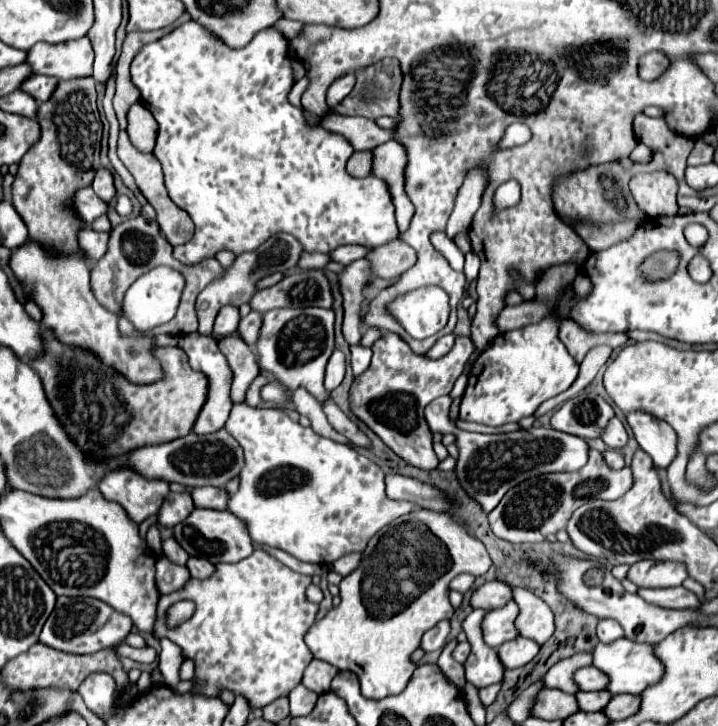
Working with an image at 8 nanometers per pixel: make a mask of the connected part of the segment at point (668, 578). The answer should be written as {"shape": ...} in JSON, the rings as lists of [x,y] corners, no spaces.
{"shape":[[[645,559],[641,563],[631,565],[627,579],[641,589],[643,587],[667,589],[667,587],[681,585],[687,579],[687,571],[679,563],[657,563],[657,561]]]}

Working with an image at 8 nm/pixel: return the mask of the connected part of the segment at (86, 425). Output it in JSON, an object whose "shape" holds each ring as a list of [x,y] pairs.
{"shape":[[[43,329],[43,351],[29,365],[43,381],[55,417],[87,461],[107,463],[133,449],[167,443],[191,431],[207,397],[207,377],[189,367],[179,347],[159,347],[153,355],[161,363],[163,377],[139,385],[105,365],[93,351],[65,345],[51,329]]]}

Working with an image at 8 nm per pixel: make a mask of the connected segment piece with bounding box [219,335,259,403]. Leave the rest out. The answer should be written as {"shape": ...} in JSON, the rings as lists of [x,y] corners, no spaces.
{"shape":[[[225,337],[219,341],[219,349],[229,361],[229,367],[233,369],[233,387],[231,387],[231,399],[233,403],[243,403],[245,393],[259,375],[259,365],[255,351],[245,345],[239,337]]]}

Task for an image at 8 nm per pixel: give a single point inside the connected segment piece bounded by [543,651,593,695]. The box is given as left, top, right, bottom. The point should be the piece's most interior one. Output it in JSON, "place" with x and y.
{"place":[561,676]}

